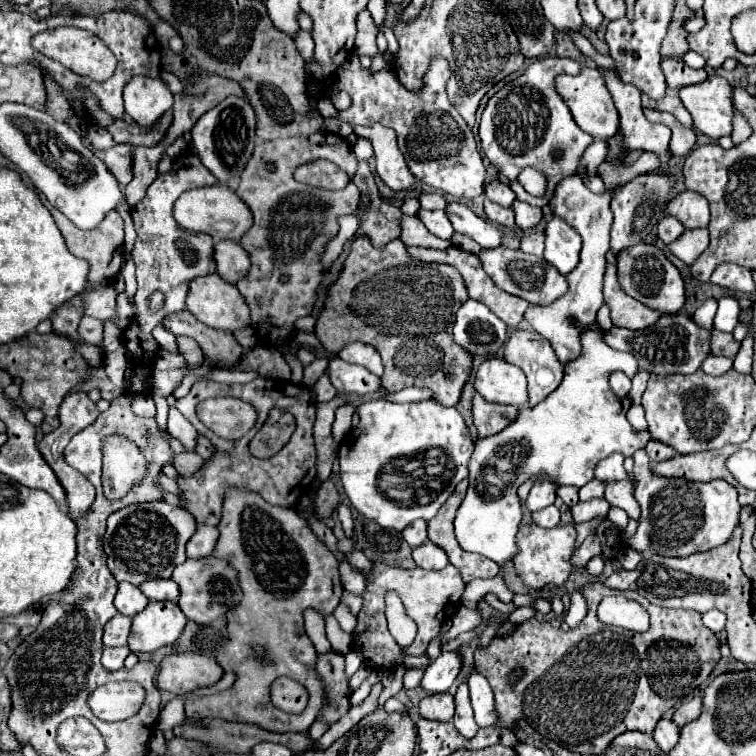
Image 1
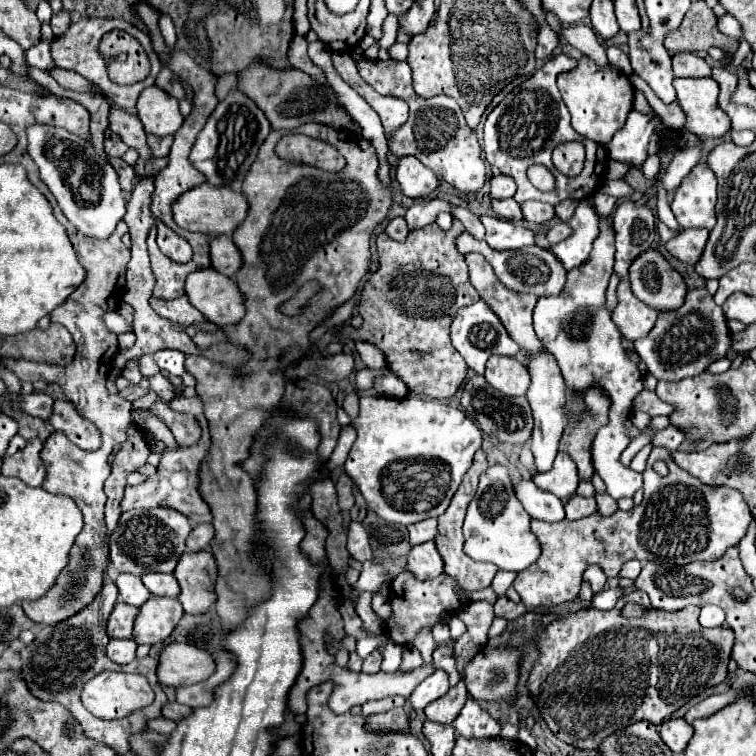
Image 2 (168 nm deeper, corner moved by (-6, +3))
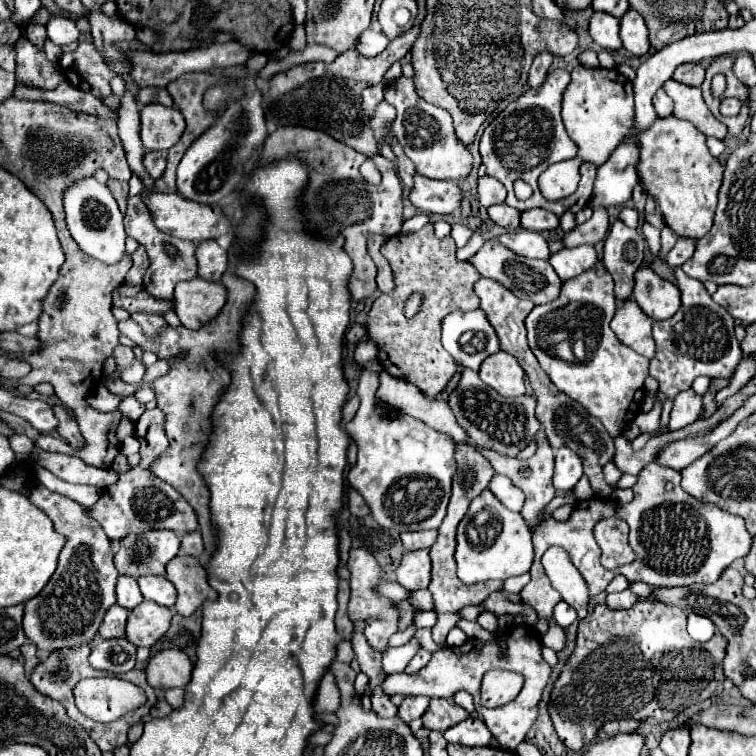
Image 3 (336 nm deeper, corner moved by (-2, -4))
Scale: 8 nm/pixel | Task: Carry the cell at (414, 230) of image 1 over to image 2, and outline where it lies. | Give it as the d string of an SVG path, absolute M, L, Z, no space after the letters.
M463 232L457 238L457 248L461 254L469 254L469 252L477 252L481 256L485 256L485 260L493 266L497 278L515 292L527 292L527 294L535 294L535 296L555 296L563 290L565 286L565 268L561 266L561 262L557 262L555 254L551 250L539 248L539 246L529 246L529 248L521 248L521 250L493 250L487 242L483 240L475 240L471 234Z

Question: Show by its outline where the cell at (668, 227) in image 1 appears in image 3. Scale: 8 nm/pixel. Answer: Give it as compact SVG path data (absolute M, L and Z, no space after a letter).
M643 223L643 237L647 239L651 253L653 253L653 255L659 255L659 251L661 251L661 231L655 229L655 227L649 225L649 223Z

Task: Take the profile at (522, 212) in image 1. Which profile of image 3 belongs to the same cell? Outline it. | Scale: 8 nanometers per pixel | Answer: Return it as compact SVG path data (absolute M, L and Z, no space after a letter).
M529 209L521 213L521 227L531 231L551 231L559 225L559 217L545 209Z

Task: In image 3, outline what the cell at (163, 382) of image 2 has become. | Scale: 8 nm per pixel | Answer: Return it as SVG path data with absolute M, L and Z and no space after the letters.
M135 359L135 363L129 367L129 369L125 369L123 373L121 373L121 379L123 381L127 381L127 383L131 383L133 387L141 387L143 385L143 377L145 377L145 367Z

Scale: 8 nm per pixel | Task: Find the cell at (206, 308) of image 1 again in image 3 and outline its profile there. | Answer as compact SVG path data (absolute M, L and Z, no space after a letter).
M201 277L181 281L175 289L175 313L187 329L201 329L217 317L227 301L221 283L209 283Z

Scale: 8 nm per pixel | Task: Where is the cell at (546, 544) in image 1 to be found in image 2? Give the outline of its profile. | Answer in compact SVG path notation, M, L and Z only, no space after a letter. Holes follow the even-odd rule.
M667 448L651 450L647 468L643 472L643 490L645 490L643 502L629 512L617 510L611 516L601 516L599 512L595 512L595 514L575 520L575 522L561 520L555 524L549 524L543 520L533 520L531 532L541 542L543 552L541 552L541 558L533 566L519 572L519 576L513 584L513 588L521 596L523 604L561 604L567 600L575 600L573 588L581 586L581 576L583 576L585 568L591 564L601 566L607 578L615 578L621 570L619 566L627 560L665 562L665 566L677 566L677 562L679 562L679 566L685 566L689 562L713 562L713 560L721 558L727 548L733 548L741 542L741 538L747 534L747 528L753 520L745 500L741 498L741 494L737 494L737 490L725 488L725 486L705 486L703 482L693 478L689 472L681 470L673 462L671 450L667 450ZM659 458L665 460L671 470L667 478L657 476L657 472L653 470L655 460L659 460Z

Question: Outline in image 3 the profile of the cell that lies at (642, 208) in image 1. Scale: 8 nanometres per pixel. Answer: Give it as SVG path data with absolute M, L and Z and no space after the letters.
M615 221L609 229L603 247L603 265L613 275L615 297L625 301L631 297L633 273L643 263L645 237L639 229L627 227L623 221Z

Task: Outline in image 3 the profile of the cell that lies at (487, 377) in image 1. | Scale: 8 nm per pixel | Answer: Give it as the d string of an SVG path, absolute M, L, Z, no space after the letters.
M499 351L481 363L479 377L503 397L521 397L525 393L525 371L513 355Z

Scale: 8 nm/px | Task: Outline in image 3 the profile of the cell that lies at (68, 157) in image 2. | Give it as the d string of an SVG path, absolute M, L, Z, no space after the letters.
M93 175L73 181L67 189L63 189L63 209L67 215L67 229L77 245L91 257L103 263L115 263L125 253L125 229L123 229L123 215L117 207L107 185L99 183Z

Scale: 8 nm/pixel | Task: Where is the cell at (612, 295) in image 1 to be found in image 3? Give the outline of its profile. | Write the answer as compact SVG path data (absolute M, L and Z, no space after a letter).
M627 299L611 321L613 333L619 337L621 343L629 345L643 357L653 357L655 341L651 335L651 317L647 317L633 299Z

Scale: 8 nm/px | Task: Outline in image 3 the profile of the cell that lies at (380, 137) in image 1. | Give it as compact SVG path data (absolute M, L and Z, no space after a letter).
M413 175L409 201L423 213L453 213L461 201L461 189L453 181L433 181L423 175Z

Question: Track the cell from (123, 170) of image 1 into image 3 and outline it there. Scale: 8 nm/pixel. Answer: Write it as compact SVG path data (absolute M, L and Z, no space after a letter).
M109 179L107 185L109 185L113 197L117 199L121 213L125 213L125 209L127 209L127 183L125 181L117 181L117 179Z

